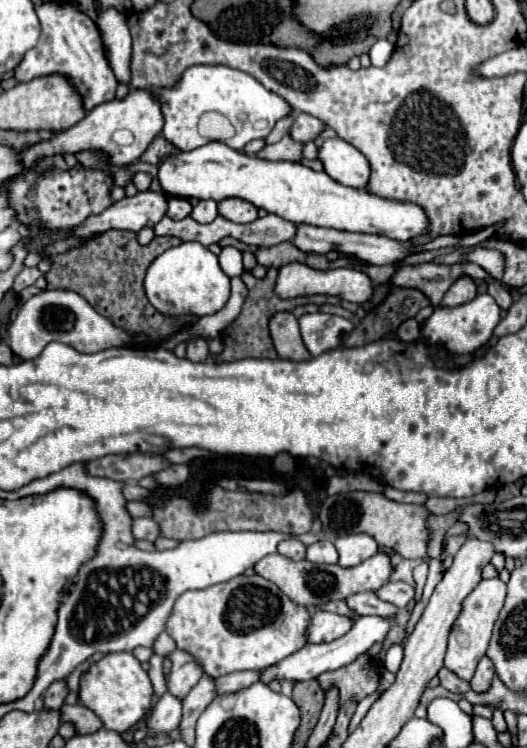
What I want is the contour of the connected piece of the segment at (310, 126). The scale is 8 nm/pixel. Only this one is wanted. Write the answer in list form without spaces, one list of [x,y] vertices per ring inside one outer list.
[[[299,114],[293,122],[293,126],[289,128],[289,136],[295,142],[309,142],[309,140],[315,140],[319,136],[323,126],[325,124],[319,118],[313,118],[309,114]]]

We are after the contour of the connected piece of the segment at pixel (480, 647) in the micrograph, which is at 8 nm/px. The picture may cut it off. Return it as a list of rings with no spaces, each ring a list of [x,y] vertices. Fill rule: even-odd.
[[[497,576],[491,580],[481,580],[473,588],[473,592],[463,600],[461,612],[459,612],[455,624],[451,626],[449,642],[447,642],[447,654],[445,654],[445,668],[449,672],[453,672],[455,676],[459,676],[461,680],[471,680],[479,660],[485,656],[485,650],[487,650],[489,640],[491,640],[491,630],[493,630],[493,624],[497,620],[497,614],[503,608],[505,596],[507,596],[507,584]]]

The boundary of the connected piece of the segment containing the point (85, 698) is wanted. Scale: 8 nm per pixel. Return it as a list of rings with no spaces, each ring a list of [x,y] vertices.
[[[131,652],[107,654],[81,676],[79,702],[91,708],[103,720],[103,728],[113,732],[125,732],[139,720],[143,720],[151,708],[151,696],[153,684],[149,680],[149,674]]]

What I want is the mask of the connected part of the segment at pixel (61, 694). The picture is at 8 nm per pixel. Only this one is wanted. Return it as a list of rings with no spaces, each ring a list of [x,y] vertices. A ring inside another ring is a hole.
[[[57,680],[57,682],[53,682],[53,684],[47,688],[45,696],[43,696],[43,706],[45,706],[45,708],[51,708],[51,710],[61,708],[61,706],[65,704],[67,692],[69,692],[67,680]]]

